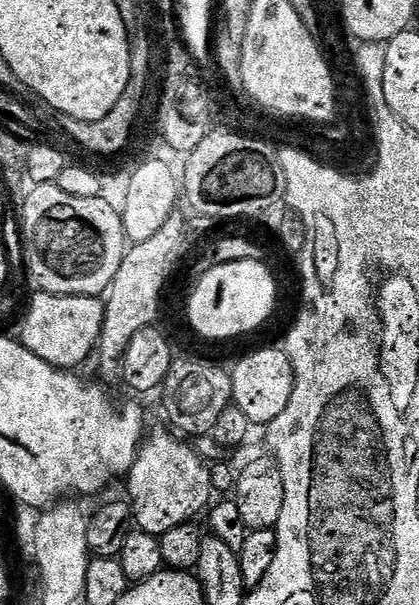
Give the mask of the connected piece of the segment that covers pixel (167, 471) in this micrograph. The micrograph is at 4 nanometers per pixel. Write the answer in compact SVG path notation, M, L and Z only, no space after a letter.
M149 433L136 451L132 471L126 475L126 498L132 507L135 525L147 534L157 536L196 520L200 513L201 517L214 498L209 463L189 443L187 446L179 442L184 440L172 434Z

